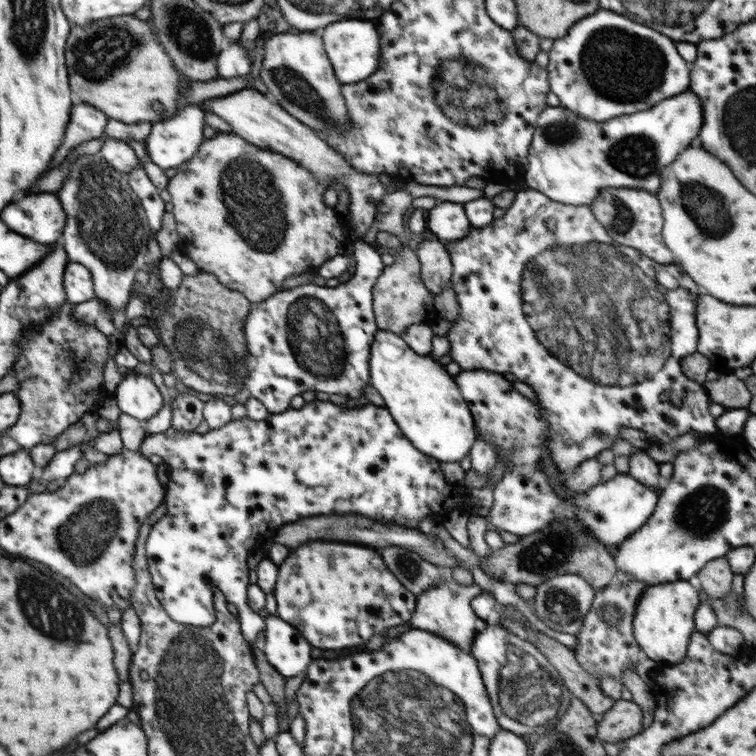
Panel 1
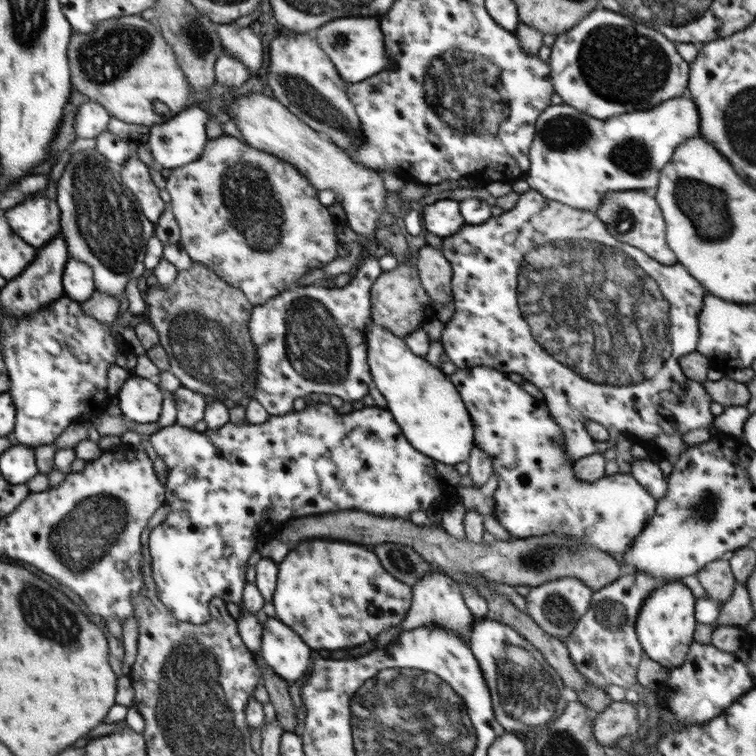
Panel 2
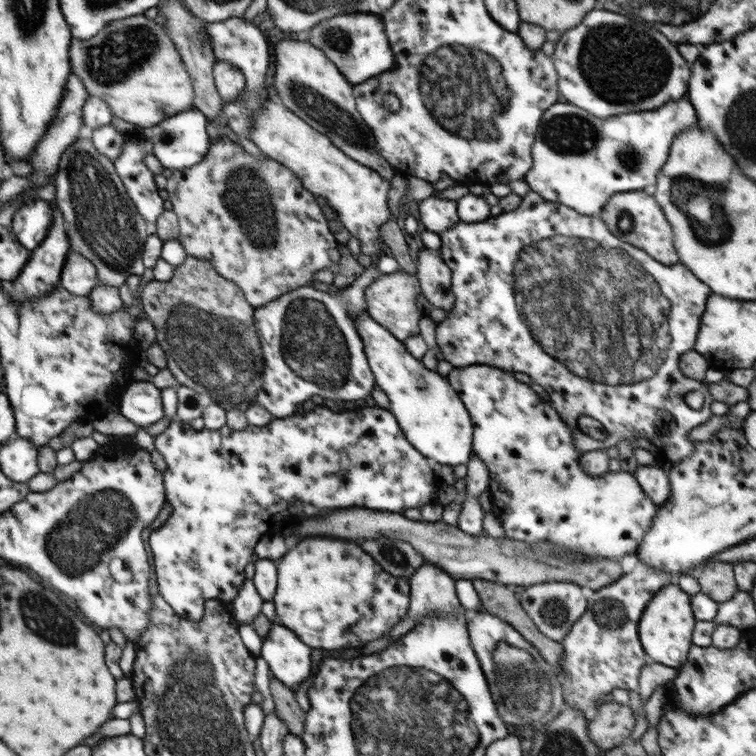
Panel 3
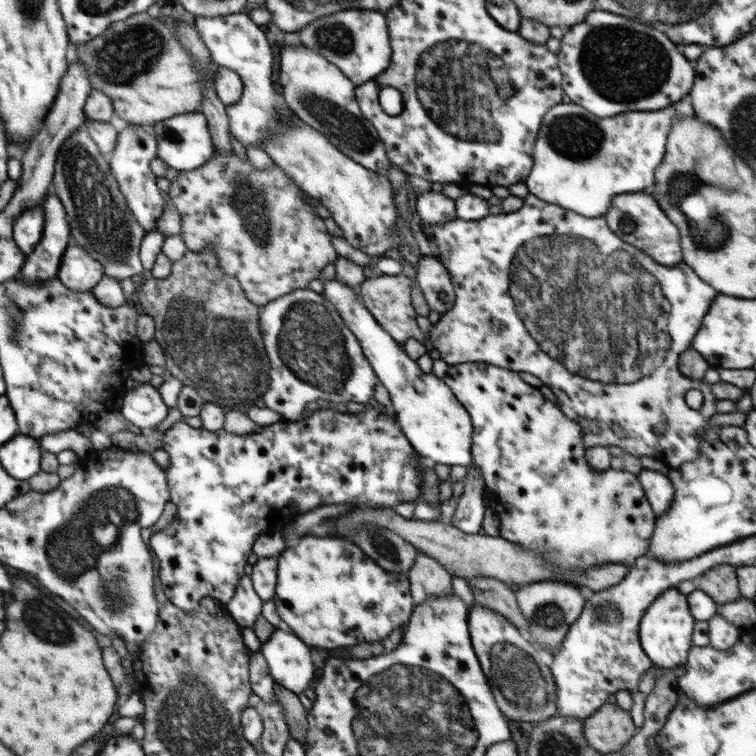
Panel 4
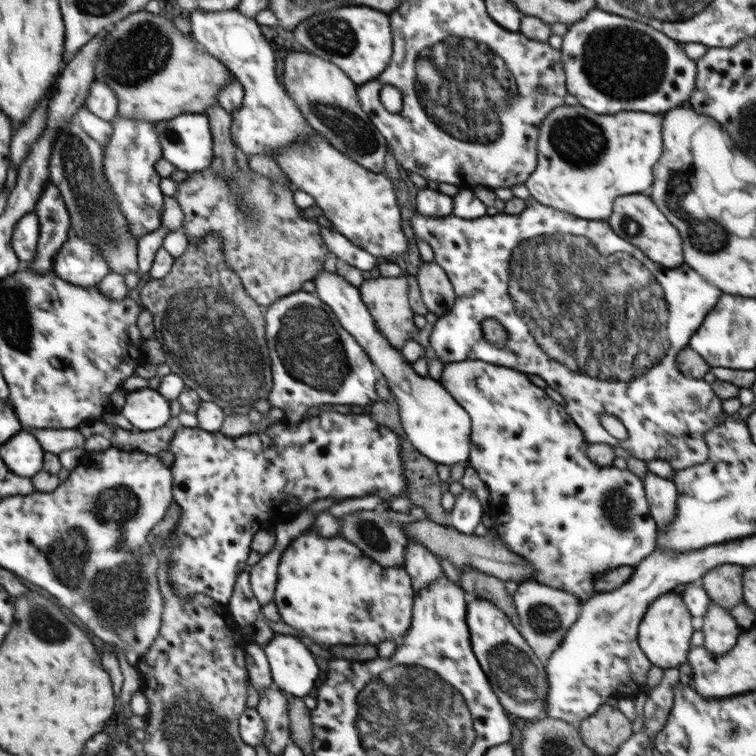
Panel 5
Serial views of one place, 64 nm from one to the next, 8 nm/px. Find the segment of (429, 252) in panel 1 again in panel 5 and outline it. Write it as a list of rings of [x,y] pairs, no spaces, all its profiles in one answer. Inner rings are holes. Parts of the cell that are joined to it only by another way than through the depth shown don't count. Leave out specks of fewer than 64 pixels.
[[[434,261],[423,262],[416,274],[422,302],[436,317],[445,316],[454,306],[455,292],[442,266]]]

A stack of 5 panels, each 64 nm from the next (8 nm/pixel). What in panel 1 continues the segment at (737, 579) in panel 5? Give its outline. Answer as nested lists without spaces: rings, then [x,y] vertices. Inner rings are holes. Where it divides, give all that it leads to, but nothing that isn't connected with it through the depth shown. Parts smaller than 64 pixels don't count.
[[[725,556],[710,560],[697,574],[702,590],[714,599],[724,598],[732,590],[733,575]]]

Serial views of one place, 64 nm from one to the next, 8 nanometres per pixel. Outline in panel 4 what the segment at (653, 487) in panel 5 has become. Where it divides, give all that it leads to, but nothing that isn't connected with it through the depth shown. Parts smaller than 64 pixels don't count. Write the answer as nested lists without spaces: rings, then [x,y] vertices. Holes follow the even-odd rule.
[[[643,469],[637,475],[642,483],[646,498],[654,510],[656,518],[664,516],[664,512],[670,510],[670,504],[674,500],[674,485],[667,474],[652,469]]]

